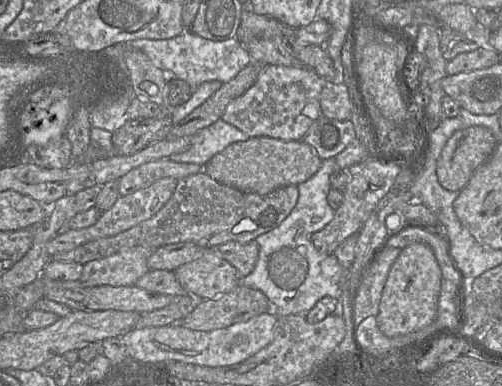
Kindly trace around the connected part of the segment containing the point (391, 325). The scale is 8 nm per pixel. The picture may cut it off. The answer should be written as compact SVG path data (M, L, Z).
M414 243L403 248L391 267L376 315L382 333L397 337L429 326L437 315L441 283L442 270L430 246Z

